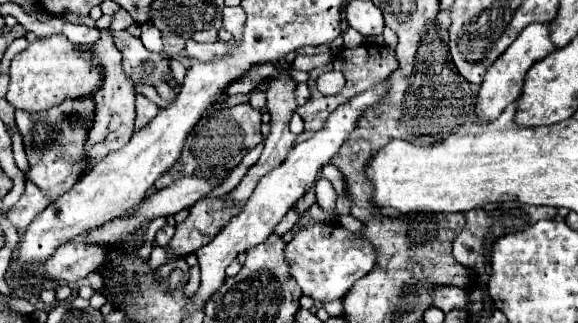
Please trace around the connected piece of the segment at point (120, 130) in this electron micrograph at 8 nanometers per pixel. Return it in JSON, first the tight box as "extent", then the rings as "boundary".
{"extent":[84,30,136,172],"boundary":[[[100,30],[100,44],[96,42],[92,46],[92,52],[96,54],[94,60],[98,64],[102,64],[102,72],[106,72],[106,74],[104,74],[104,84],[102,84],[104,88],[100,88],[98,94],[94,96],[98,106],[96,106],[94,126],[88,132],[88,140],[86,140],[88,168],[84,172],[90,172],[98,164],[98,160],[108,156],[108,152],[114,152],[116,148],[122,148],[132,138],[136,117],[136,92],[134,92],[134,86],[132,86],[132,80],[122,70],[122,54],[114,46],[114,40],[112,40],[108,30]]]}

